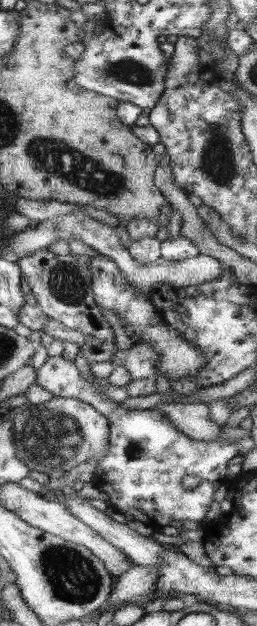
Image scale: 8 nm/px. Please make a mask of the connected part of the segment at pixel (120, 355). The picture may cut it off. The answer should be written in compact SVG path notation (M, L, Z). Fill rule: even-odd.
M134 343L128 350L114 349L111 364L125 366L131 377L153 378L157 372L157 362L161 354L150 343Z

